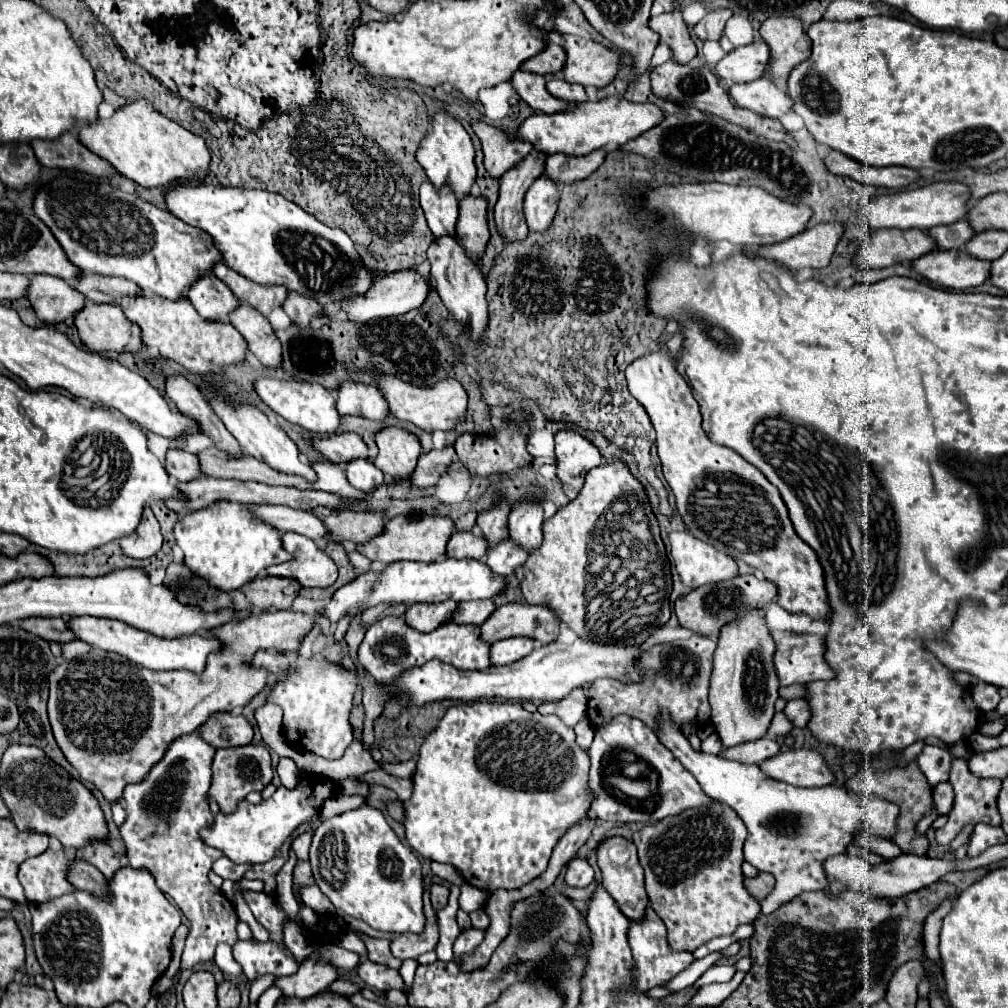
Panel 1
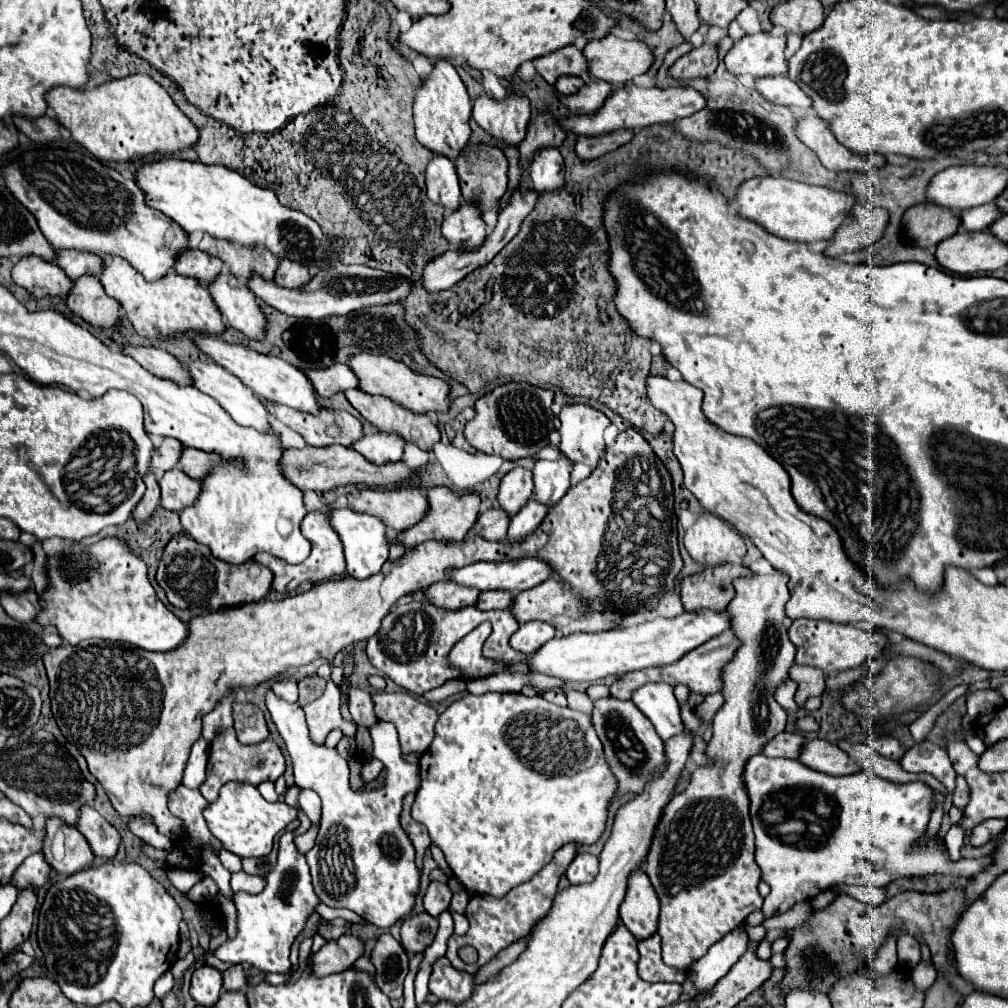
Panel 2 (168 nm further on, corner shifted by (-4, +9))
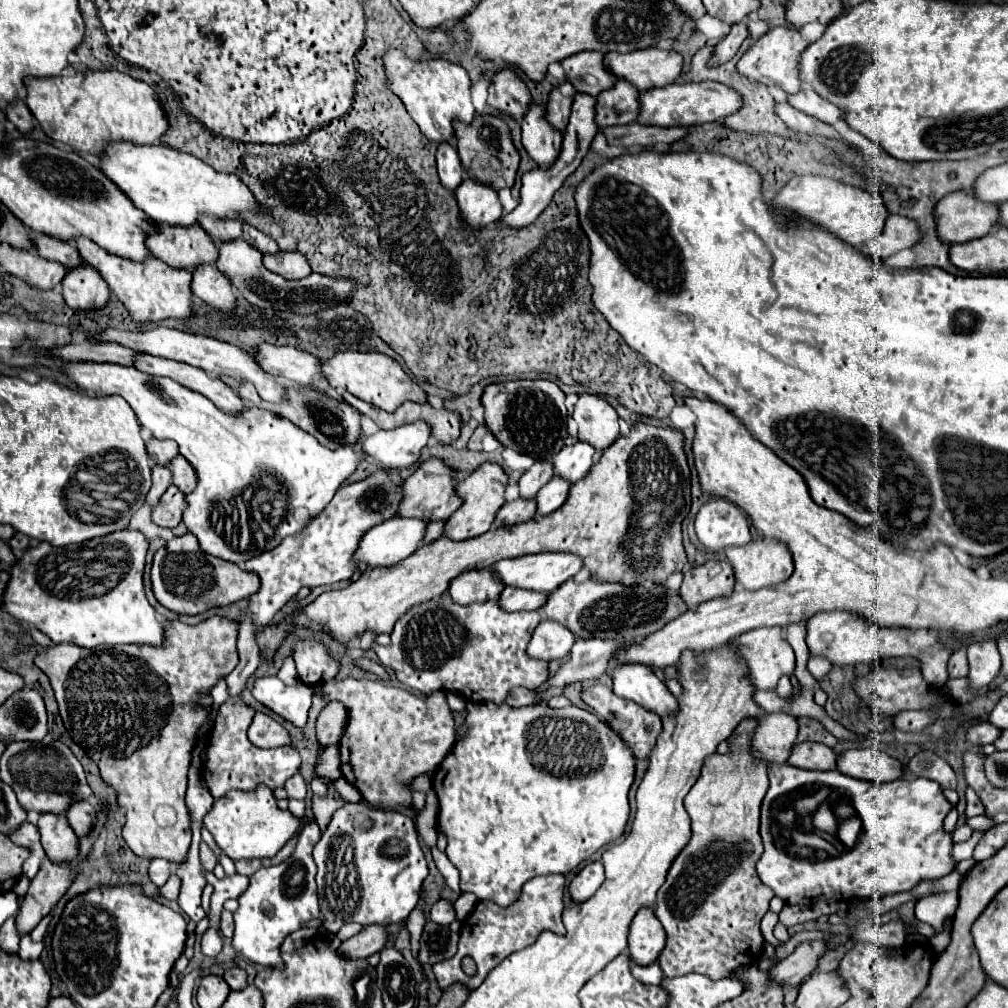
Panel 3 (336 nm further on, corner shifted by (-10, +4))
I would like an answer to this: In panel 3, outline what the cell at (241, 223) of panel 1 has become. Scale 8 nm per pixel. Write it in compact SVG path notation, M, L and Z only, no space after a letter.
M113 140L99 156L99 170L157 224L189 226L197 222L201 212L209 216L239 218L239 212L261 212L261 206L247 190L247 186L233 174L219 174L199 158L161 144L129 144L127 140Z

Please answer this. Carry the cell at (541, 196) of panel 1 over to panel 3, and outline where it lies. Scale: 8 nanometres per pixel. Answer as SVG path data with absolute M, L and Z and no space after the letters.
M531 104L521 118L523 146L539 166L551 166L561 152L563 134L545 120L545 106Z

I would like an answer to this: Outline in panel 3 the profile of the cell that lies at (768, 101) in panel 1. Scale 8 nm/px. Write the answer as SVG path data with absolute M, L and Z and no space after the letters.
M805 88L793 96L787 98L791 104L795 104L795 108L819 118L825 124L837 124L843 120L845 112L841 108L837 108L835 104L831 104L829 100L821 98L813 88Z

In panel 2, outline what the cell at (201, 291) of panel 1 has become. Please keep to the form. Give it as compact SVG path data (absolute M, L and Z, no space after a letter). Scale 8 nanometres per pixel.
M191 249L191 251L183 253L183 255L179 255L179 263L175 267L177 273L193 277L199 283L203 283L205 287L209 287L213 283L213 279L219 277L221 269L223 269L221 259L205 255L199 249Z

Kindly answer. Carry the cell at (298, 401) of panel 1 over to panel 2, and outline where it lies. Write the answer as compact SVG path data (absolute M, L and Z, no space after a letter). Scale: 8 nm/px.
M195 335L193 341L197 343L197 347L207 353L217 365L225 367L227 371L231 371L235 377L239 377L247 387L253 389L253 393L259 399L267 399L273 403L281 403L287 407L293 407L297 411L305 411L311 415L317 415L321 411L319 403L317 403L317 393L315 387L311 383L311 379L297 367L293 367L291 363L285 363L279 357L271 357L271 355L261 355L257 351L245 349L243 345L231 345L221 341L219 337L209 337L209 335Z

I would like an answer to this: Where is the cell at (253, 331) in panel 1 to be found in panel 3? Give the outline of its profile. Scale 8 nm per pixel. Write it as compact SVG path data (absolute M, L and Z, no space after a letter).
M199 264L193 268L193 280L191 280L191 292L199 296L203 302L211 304L213 308L233 308L235 306L235 294L231 288L231 282L223 272L219 272L211 264Z

